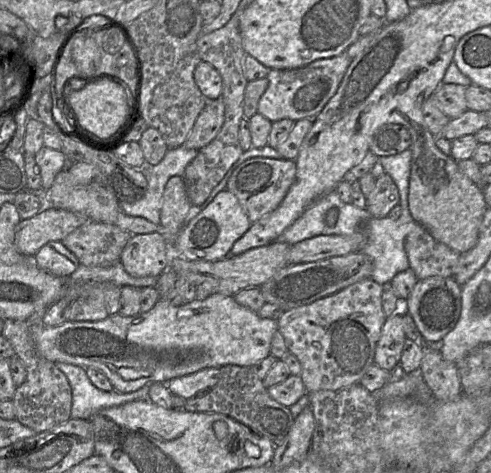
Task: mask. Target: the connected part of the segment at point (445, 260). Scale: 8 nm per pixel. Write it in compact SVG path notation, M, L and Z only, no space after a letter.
M421 224L407 234L404 248L418 280L432 276L453 277L460 254L435 240Z

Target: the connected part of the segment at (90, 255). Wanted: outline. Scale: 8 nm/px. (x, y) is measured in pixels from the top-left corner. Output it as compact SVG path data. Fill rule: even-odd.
M87 221L68 234L61 242L76 256L81 265L88 267L110 267L120 261L122 251L130 237L131 234L129 232L115 225Z

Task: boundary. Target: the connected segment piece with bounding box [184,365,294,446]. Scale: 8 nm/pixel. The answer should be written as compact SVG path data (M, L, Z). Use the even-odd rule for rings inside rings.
M225 365L219 368L221 376L217 384L206 394L186 399L187 412L215 412L224 414L249 427L254 433L281 444L291 429L294 416L290 409L270 397L262 380L250 367Z

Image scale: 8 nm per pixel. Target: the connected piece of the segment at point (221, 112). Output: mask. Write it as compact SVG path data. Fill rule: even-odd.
M220 98L207 100L187 139L182 144L188 149L200 150L220 131L225 119L225 106Z

